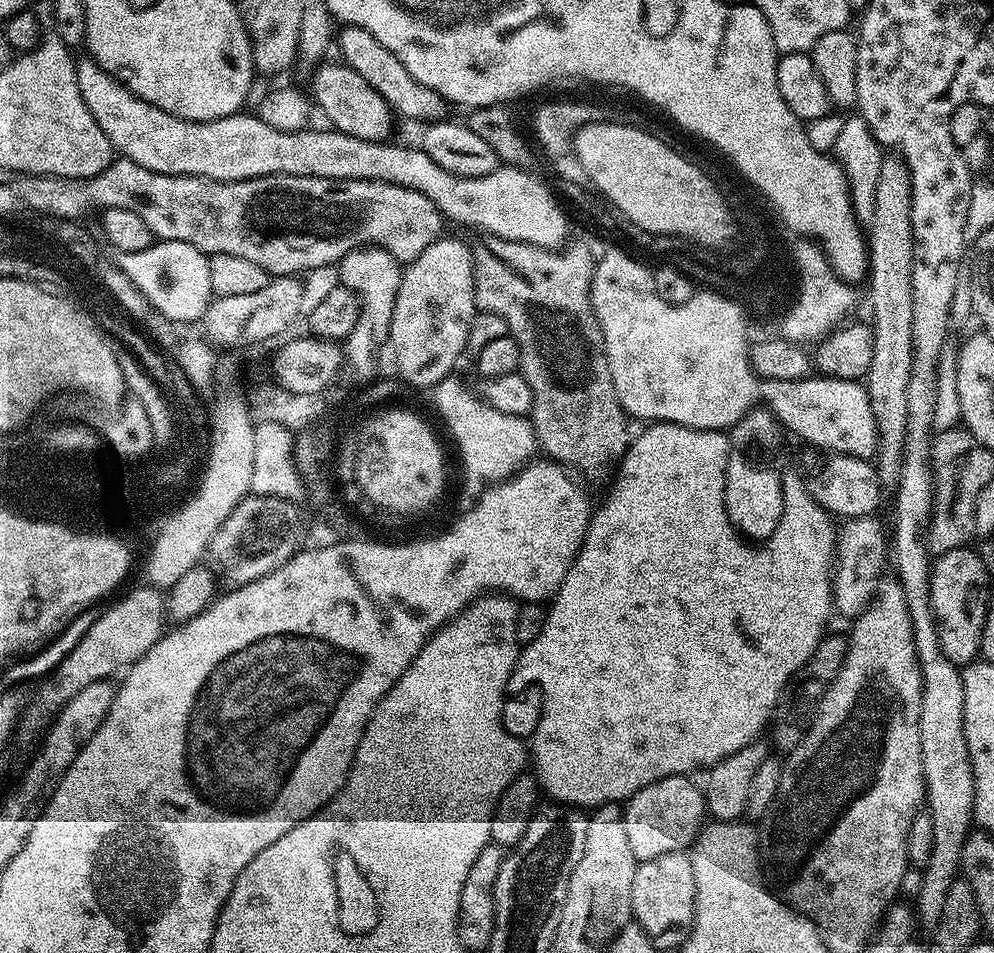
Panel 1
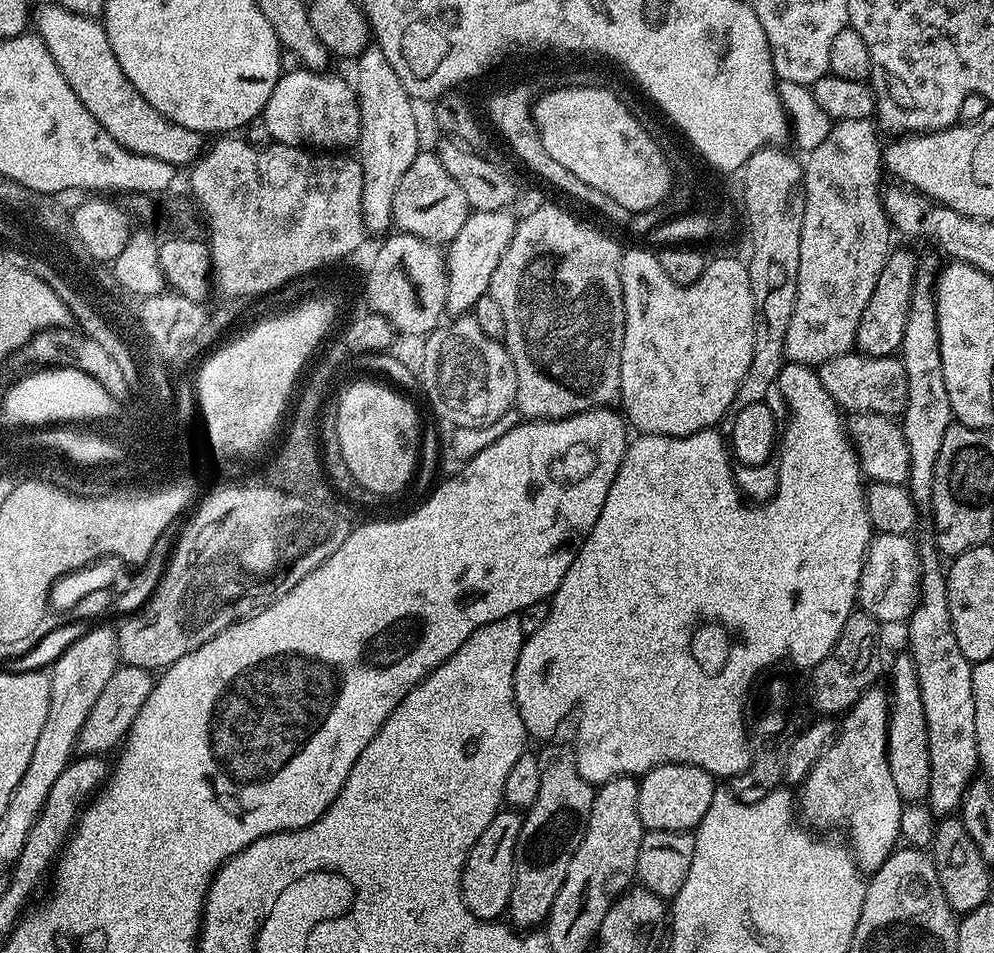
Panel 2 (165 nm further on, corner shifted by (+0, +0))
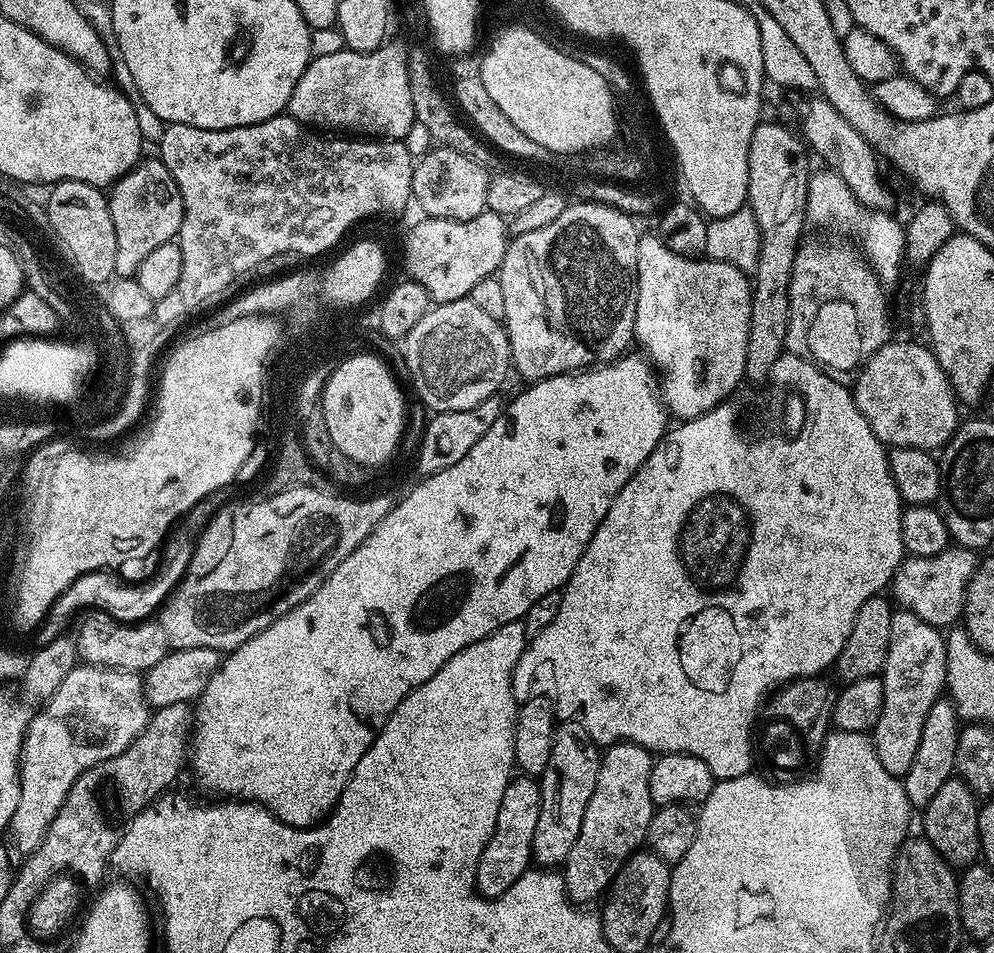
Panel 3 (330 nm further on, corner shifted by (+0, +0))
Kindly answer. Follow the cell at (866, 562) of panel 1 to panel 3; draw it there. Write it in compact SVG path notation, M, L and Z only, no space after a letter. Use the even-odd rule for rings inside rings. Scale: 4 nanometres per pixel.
M950 546L942 554L933 556L908 556L893 574L890 592L894 600L896 595L895 603L903 611L918 614L918 618L930 622L930 626L948 630L963 617L966 590L977 567L977 553L959 546Z

